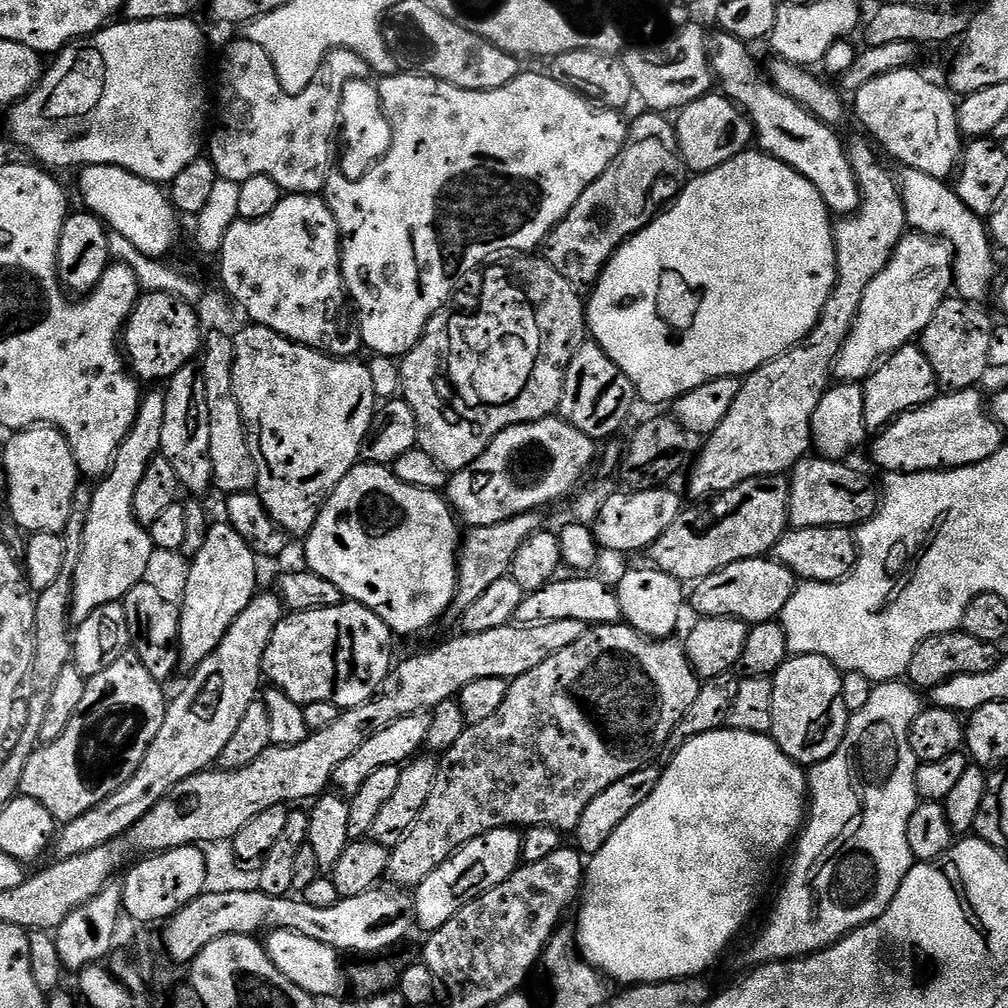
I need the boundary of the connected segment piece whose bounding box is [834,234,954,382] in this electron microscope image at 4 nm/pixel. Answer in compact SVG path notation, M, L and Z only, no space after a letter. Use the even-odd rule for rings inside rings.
M919 234L905 235L900 245L894 250L892 261L885 266L882 274L866 286L862 294L862 302L858 306L858 314L854 318L854 326L836 355L834 376L840 382L863 382L876 371L885 358L897 352L902 346L913 343L930 326L930 318L934 318L934 310L949 299L954 288L954 273L952 249L945 241L931 236Z

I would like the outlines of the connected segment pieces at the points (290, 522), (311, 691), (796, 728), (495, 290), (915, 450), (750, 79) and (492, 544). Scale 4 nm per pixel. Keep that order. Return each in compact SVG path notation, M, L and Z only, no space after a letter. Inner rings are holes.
M247 326L235 333L234 394L242 410L248 445L256 467L255 491L277 525L292 538L307 537L328 495L361 459L360 443L378 407L376 380L356 358L337 358L296 344L269 328Z
M345 602L333 608L315 608L309 612L285 615L266 646L263 675L272 679L275 687L301 706L314 702L332 702L341 710L362 706L381 691L384 680L394 667L392 660L394 633L378 618L378 614L364 604Z
M806 654L805 656L789 655L776 675L771 677L773 686L772 716L773 724L771 737L776 744L796 764L811 766L830 758L834 750L842 742L842 738L848 729L850 713L846 710L846 702L842 702L842 673L826 658L818 654Z
M512 254L500 262L497 268L490 269L484 276L484 289L480 292L480 309L473 316L451 316L448 310L437 312L424 333L420 335L418 343L399 361L400 384L404 387L402 399L414 410L414 418L418 418L416 443L419 448L426 450L426 454L430 454L430 458L434 458L443 468L448 469L449 473L460 472L466 466L470 466L470 462L477 460L502 430L515 424L534 422L553 415L560 406L564 389L564 371L570 366L576 351L586 342L588 332L586 304L576 285L566 282L566 278L562 278L562 274L554 270L554 266L550 266L547 260L536 254Z
M976 388L965 392L948 392L921 408L896 417L872 444L872 460L889 472L939 472L949 468L965 468L986 462L999 448L1005 447L1005 429L986 411Z
M717 31L715 35L706 44L708 59L712 61L712 75L719 87L720 84L724 87L721 88L723 95L744 109L751 120L759 151L786 162L786 166L805 176L816 187L818 194L822 194L833 217L851 216L860 207L860 187L845 141L840 141L836 133L839 131L769 83L745 41L734 38L729 32Z
M539 511L523 512L521 516L512 516L508 520L498 522L494 526L469 527L460 546L460 555L456 566L456 597L452 599L451 611L462 614L494 582L505 579L511 573L514 554L518 554L518 546L526 542L528 536L541 531L541 513Z

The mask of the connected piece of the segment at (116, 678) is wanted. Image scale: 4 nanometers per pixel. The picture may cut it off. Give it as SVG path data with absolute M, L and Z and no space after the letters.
M134 654L120 656L102 674L91 677L70 726L57 740L30 754L20 792L46 806L58 822L82 818L86 810L94 810L98 802L110 798L114 790L134 778L150 742L162 730L169 701L166 696L164 700L160 688L161 681L150 678L150 670Z

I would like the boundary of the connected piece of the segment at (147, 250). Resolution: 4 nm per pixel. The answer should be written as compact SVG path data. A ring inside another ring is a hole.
M89 164L80 174L80 196L87 211L100 217L115 235L129 240L142 254L157 258L169 255L180 236L181 217L161 185L130 174L117 164Z

